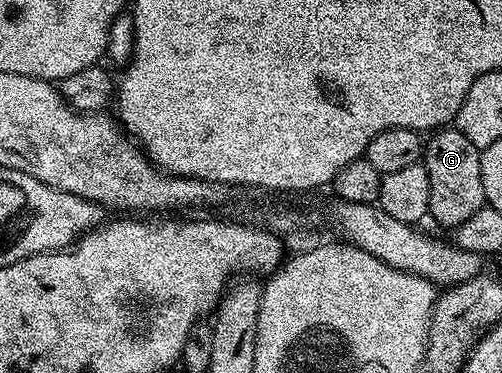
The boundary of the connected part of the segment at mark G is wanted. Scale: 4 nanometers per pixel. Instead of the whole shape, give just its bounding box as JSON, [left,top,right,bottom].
[424,127,486,231]

